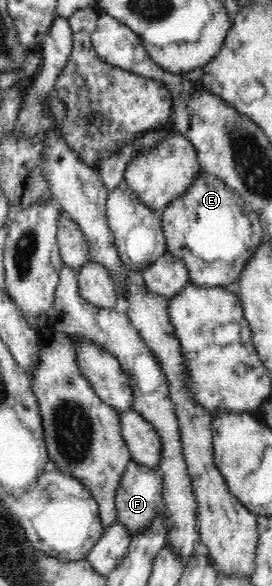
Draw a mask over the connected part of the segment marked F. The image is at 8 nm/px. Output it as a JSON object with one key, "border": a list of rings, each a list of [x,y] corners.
{"border":[[[130,461],[118,488],[116,490],[115,505],[117,510],[117,522],[123,524],[131,536],[136,536],[140,530],[152,524],[158,512],[162,510],[163,476],[158,468],[138,464]]]}

